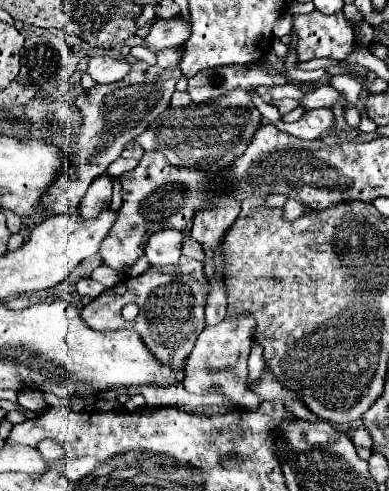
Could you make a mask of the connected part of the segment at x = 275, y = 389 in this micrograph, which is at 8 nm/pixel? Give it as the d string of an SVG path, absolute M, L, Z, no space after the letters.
M268 367L264 369L262 379L256 385L252 385L252 391L258 397L262 397L262 401L294 401L296 399L296 395L290 389L284 389L276 381L276 377L272 375L272 371Z

